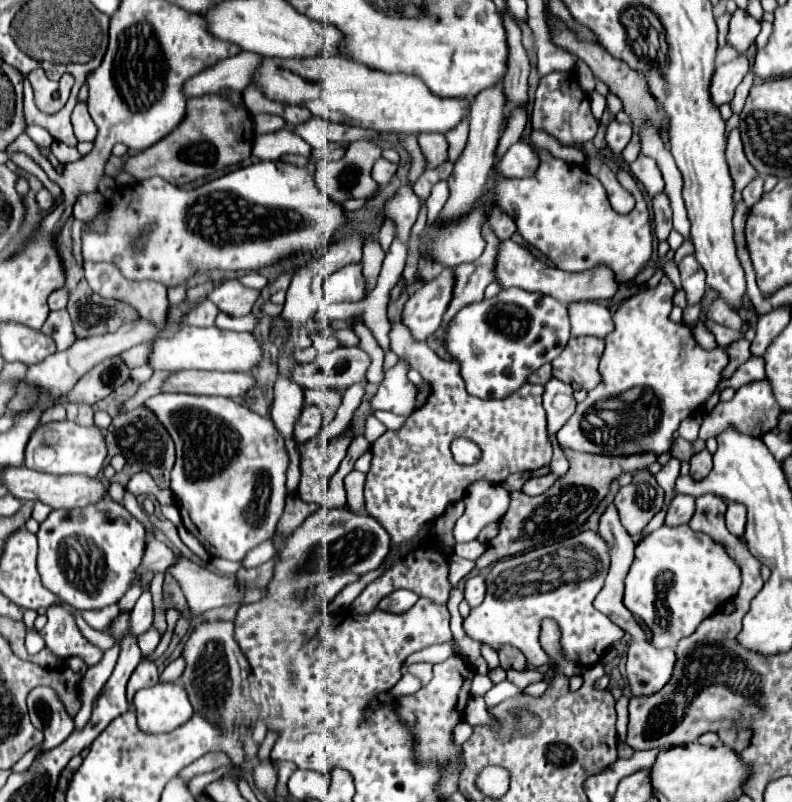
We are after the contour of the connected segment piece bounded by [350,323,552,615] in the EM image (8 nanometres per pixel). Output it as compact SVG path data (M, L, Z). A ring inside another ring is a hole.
M392 323L392 331L390 331L390 343L392 343L392 351L410 367L416 369L424 381L428 381L432 385L432 393L428 397L428 401L414 411L414 415L408 417L406 425L400 431L386 431L374 445L372 445L372 465L368 471L368 479L366 479L366 487L364 487L364 497L366 497L366 513L372 515L388 533L390 533L390 549L392 549L392 565L372 583L366 585L366 589L352 601L350 611L352 613L372 613L376 609L376 605L380 603L382 597L390 595L396 589L410 589L420 597L426 597L434 603L448 603L450 593L454 589L454 585L448 581L448 557L442 549L430 547L430 539L422 537L420 531L424 525L436 521L450 505L458 503L460 497L464 495L464 491L480 479L486 479L490 483L504 483L512 473L522 473L522 471L534 471L542 465L548 465L552 459L552 445L546 437L546 413L542 407L542 393L544 387L542 385L534 385L534 383L526 383L524 387L518 389L518 393L502 399L502 401L482 401L478 397L472 397L466 393L460 371L458 371L458 363L454 361L446 361L440 359L424 341L416 341L410 335L410 329L402 323ZM452 439L470 439L474 441L480 451L482 457L478 463L474 465L458 465L452 457L450 451L450 443ZM400 549L408 549L408 557L410 559L400 559Z

